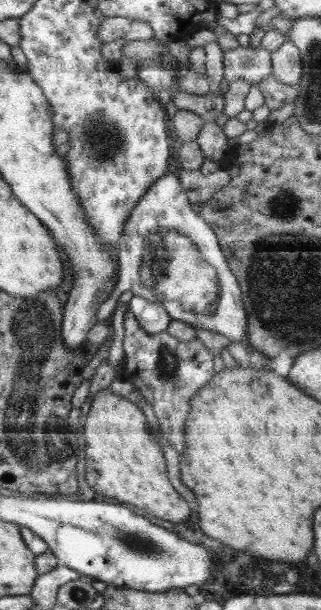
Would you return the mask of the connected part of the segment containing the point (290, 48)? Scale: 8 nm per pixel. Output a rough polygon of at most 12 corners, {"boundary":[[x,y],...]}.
{"boundary":[[290,41],[271,52],[271,78],[296,86],[302,51]]}

